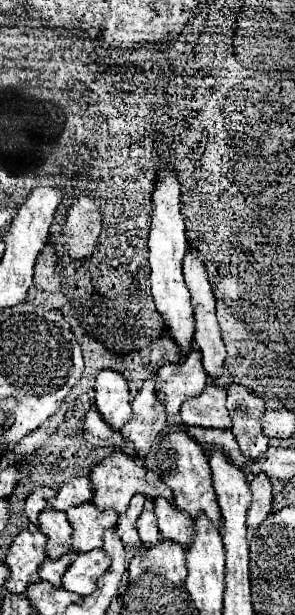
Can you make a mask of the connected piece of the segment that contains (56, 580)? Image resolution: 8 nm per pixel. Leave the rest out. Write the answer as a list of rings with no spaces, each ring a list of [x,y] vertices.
[[[66,554],[64,558],[60,558],[60,560],[50,560],[50,558],[46,558],[44,562],[42,562],[42,566],[40,566],[40,578],[42,580],[46,580],[46,582],[50,582],[54,588],[62,588],[62,576],[64,576],[64,572],[68,570],[68,566],[72,564],[72,558],[74,558],[74,554]]]

